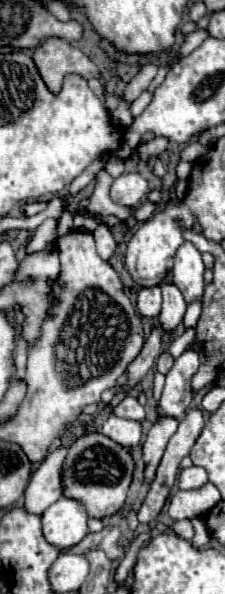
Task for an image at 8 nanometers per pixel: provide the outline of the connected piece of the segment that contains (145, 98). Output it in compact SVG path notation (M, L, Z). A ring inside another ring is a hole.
M143 91L143 93L141 93L141 95L131 103L131 115L137 117L137 115L139 115L139 113L141 113L149 103L151 103L151 97L153 97L153 95L151 95L149 91Z

